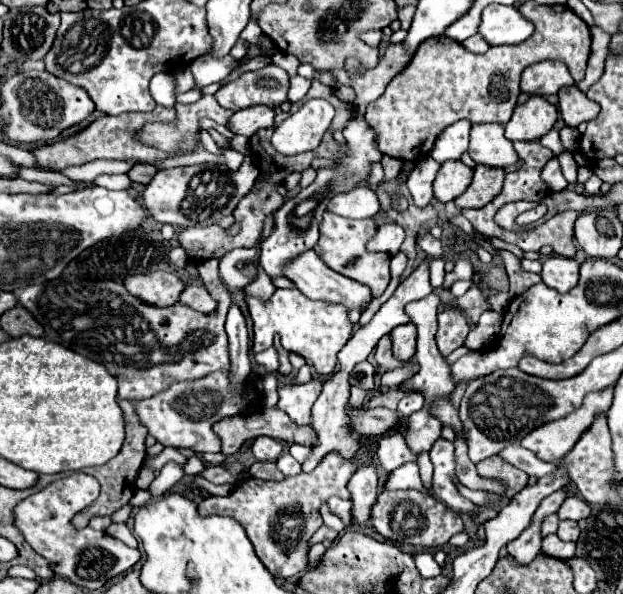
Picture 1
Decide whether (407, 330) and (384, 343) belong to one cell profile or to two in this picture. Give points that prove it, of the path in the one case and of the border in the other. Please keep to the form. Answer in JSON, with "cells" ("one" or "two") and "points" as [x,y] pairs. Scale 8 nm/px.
{"cells":"two","points":[[389,334],[389,336],[391,336],[391,350],[393,356],[395,356],[395,358],[397,358],[397,360],[400,361],[414,359]]}

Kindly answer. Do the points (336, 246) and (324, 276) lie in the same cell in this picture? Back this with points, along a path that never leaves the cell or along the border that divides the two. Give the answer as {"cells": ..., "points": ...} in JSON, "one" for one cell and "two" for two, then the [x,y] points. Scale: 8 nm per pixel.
{"cells":"two","points":[[314,249],[315,254],[318,254],[319,258],[331,270],[336,270],[339,274],[364,284]]}

